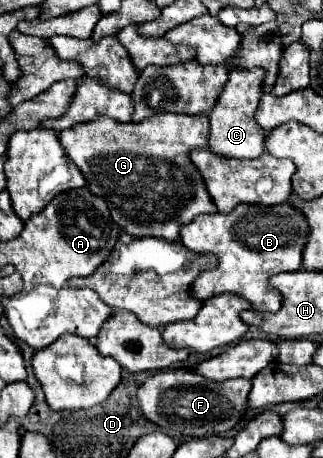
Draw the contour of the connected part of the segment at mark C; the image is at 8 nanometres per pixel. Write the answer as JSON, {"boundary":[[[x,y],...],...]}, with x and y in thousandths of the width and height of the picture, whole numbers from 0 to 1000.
{"boundary":[[[715,148],[709,153],[709,175],[690,188],[684,205],[672,210],[666,231],[647,249],[653,332],[678,332],[678,341],[740,341],[746,349],[789,345],[820,332],[814,323],[820,284],[808,284],[783,262],[783,245],[796,240],[796,227],[808,214],[814,170],[820,170],[820,157],[808,148]]]}

